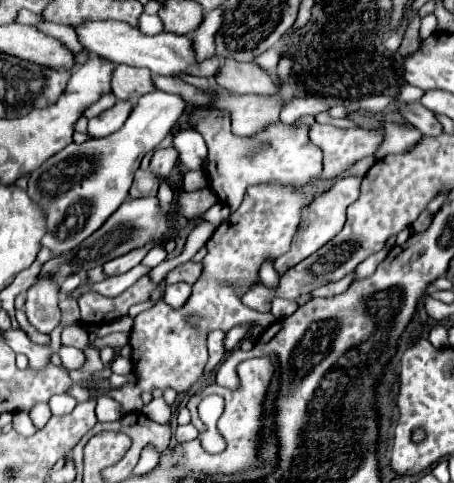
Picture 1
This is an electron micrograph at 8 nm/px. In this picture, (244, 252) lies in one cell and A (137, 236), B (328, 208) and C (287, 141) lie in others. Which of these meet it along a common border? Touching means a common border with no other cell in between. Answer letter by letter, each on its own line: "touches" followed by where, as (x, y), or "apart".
A: apart
B: touches (294, 232)
C: touches (264, 183)

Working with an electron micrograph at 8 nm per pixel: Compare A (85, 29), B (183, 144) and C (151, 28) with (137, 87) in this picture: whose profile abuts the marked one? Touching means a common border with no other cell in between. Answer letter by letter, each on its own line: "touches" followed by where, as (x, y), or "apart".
A: touches (135, 66)
B: apart
C: apart

